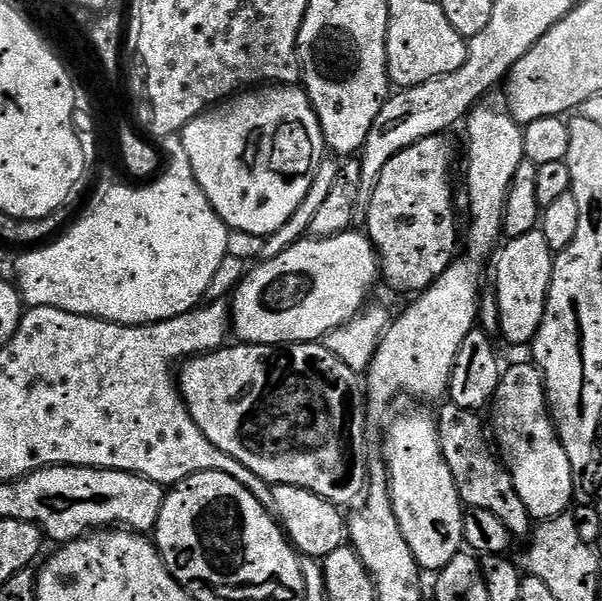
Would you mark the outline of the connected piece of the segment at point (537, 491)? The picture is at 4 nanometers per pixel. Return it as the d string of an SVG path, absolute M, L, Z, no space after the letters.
M518 362L510 367L507 365L502 371L502 379L492 403L492 438L531 519L545 520L565 514L571 509L570 502L575 501L574 477L568 452L563 448L550 416L542 373L537 366L526 362Z

